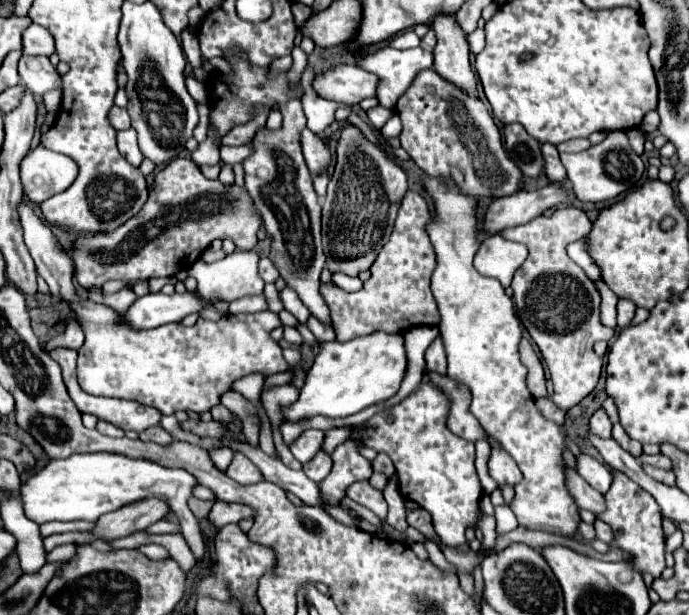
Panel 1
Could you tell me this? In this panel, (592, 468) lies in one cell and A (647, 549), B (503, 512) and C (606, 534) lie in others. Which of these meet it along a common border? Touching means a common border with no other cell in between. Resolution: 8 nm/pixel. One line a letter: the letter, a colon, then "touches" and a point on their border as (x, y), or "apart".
A: touches (612, 482)
B: apart
C: apart

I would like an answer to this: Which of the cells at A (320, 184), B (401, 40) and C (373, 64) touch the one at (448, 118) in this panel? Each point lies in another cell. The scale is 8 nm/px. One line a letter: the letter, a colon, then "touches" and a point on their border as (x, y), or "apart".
A: apart
B: apart
C: touches (409, 86)

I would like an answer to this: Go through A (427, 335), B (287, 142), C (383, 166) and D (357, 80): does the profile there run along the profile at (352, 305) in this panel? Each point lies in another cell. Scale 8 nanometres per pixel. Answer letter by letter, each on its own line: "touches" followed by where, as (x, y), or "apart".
A: touches (420, 325)
B: touches (326, 303)
C: touches (391, 230)
D: apart

